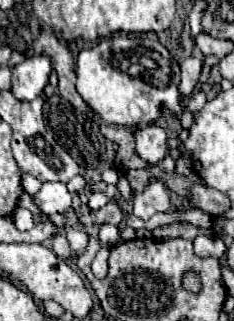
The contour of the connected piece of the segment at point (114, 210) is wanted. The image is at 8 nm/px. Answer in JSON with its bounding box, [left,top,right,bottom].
[81,202,123,226]

